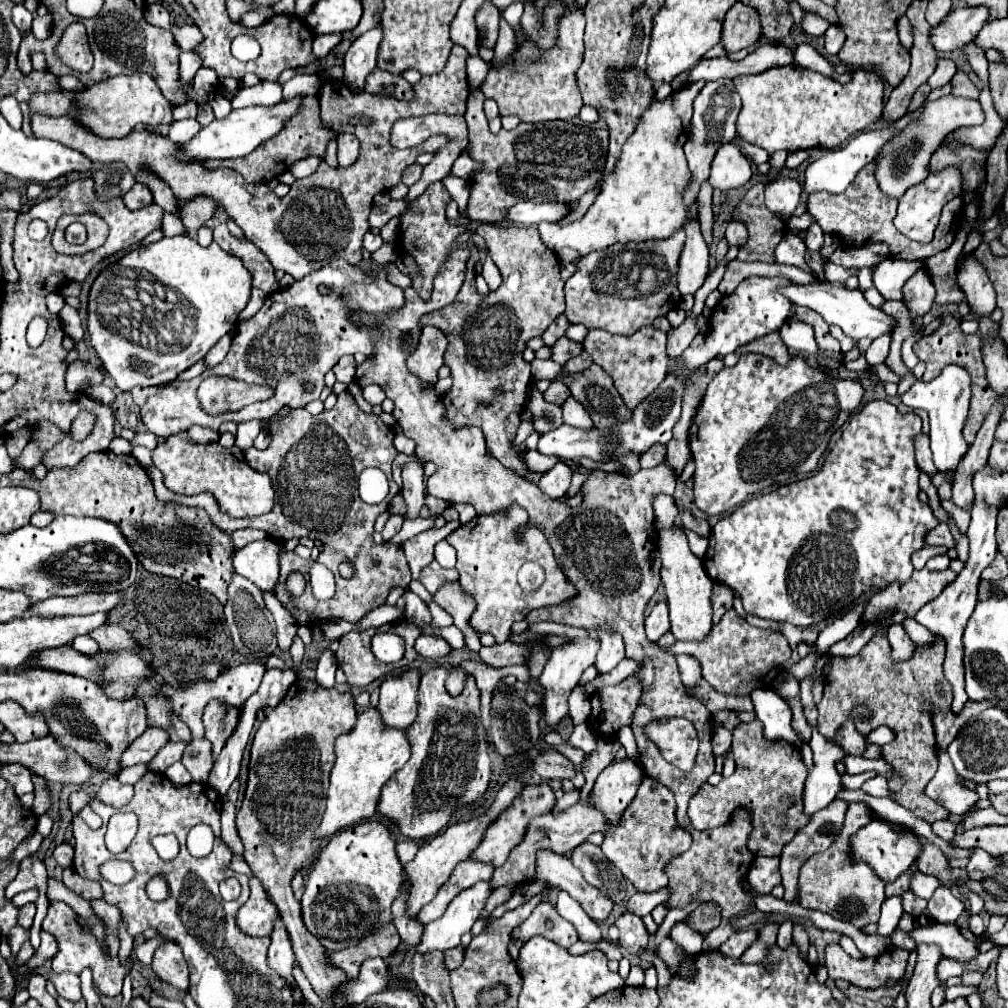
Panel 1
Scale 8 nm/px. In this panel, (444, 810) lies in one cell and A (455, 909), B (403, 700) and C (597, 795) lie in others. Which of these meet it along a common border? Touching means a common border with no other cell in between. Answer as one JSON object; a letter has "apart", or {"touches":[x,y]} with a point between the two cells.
{"A":"apart","B":{"touches":[415,701]},"C":"apart"}

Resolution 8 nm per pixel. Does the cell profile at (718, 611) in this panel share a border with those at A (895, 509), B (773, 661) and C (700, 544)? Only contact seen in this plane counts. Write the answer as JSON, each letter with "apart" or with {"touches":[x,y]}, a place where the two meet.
{"A":{"touches":[726,586]},"B":{"touches":[722,615]},"C":"apart"}

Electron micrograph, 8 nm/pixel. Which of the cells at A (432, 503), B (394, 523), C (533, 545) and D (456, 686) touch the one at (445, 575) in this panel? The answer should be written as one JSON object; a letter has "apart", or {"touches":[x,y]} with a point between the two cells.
{"A":"apart","B":"apart","C":{"touches":[457,573]},"D":"apart"}

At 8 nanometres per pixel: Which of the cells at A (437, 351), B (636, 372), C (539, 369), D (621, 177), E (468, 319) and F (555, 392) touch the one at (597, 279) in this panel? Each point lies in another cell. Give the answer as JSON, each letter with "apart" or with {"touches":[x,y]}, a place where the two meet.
{"A":"apart","B":{"touches":[619,334]},"C":"apart","D":{"touches":[632,242]},"E":{"touches":[564,297]},"F":"apart"}

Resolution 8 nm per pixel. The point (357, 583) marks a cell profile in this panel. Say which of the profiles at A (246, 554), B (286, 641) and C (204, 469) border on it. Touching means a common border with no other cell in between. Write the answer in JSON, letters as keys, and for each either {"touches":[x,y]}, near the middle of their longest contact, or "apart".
{"A":{"touches":[279,572]},"B":{"touches":[286,609]},"C":{"touches":[215,496]}}

